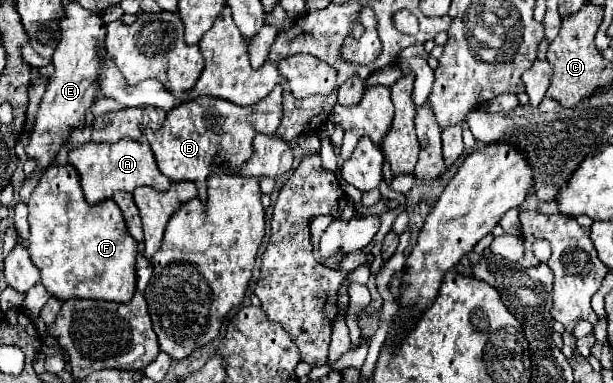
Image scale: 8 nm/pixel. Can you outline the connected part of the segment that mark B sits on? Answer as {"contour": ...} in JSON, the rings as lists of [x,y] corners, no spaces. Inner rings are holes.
{"contour":[[[277,84],[267,98],[259,100],[255,106],[235,106],[221,98],[195,98],[179,104],[167,112],[167,118],[157,132],[145,132],[159,170],[169,176],[169,180],[203,182],[209,176],[209,162],[215,156],[229,160],[229,166],[235,170],[241,168],[241,164],[251,156],[253,136],[257,132],[275,134],[281,114],[281,94],[283,86]],[[211,110],[213,116],[207,116]]]}

